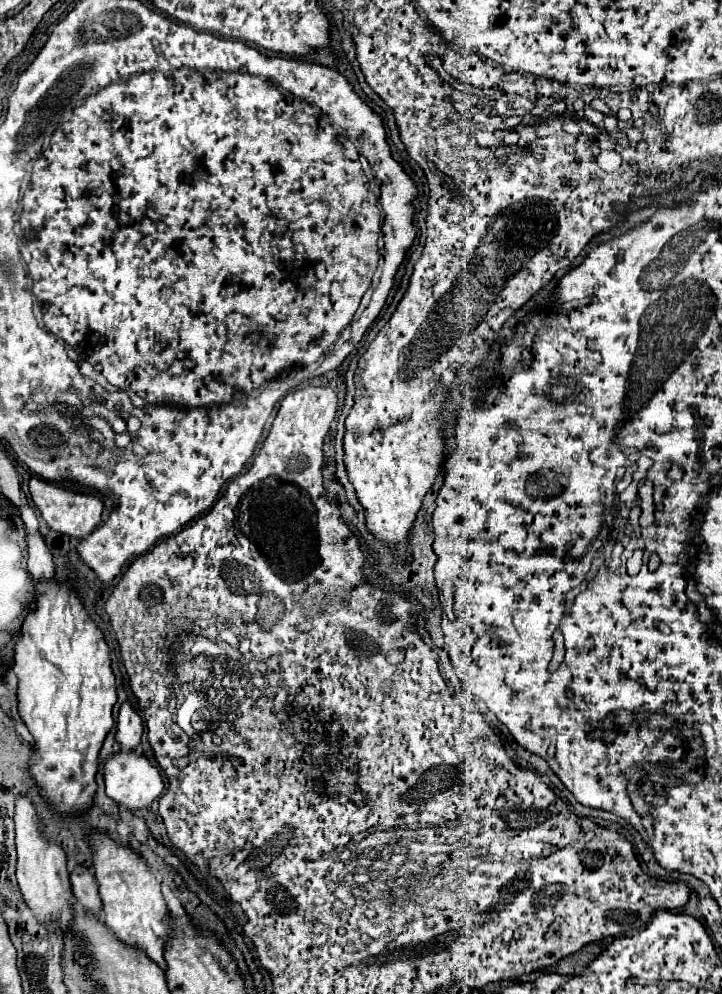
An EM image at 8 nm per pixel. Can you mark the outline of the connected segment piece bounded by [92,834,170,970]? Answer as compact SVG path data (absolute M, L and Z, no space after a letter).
M102 834L94 836L94 870L102 898L102 920L126 946L138 948L152 962L166 970L164 948L170 938L170 910L160 892L160 882L150 872L146 860Z

